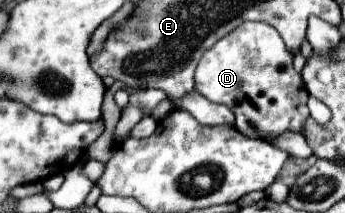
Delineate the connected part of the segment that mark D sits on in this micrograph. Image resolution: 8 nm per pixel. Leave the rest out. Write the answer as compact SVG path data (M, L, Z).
M243 22L223 40L219 40L211 50L207 50L207 54L203 54L203 58L199 60L195 72L195 90L211 102L229 106L235 114L235 128L247 138L269 140L281 136L287 130L303 132L303 126L309 118L309 92L303 84L303 78L299 72L295 72L293 56L287 54L287 46L283 46L279 32L267 22Z

